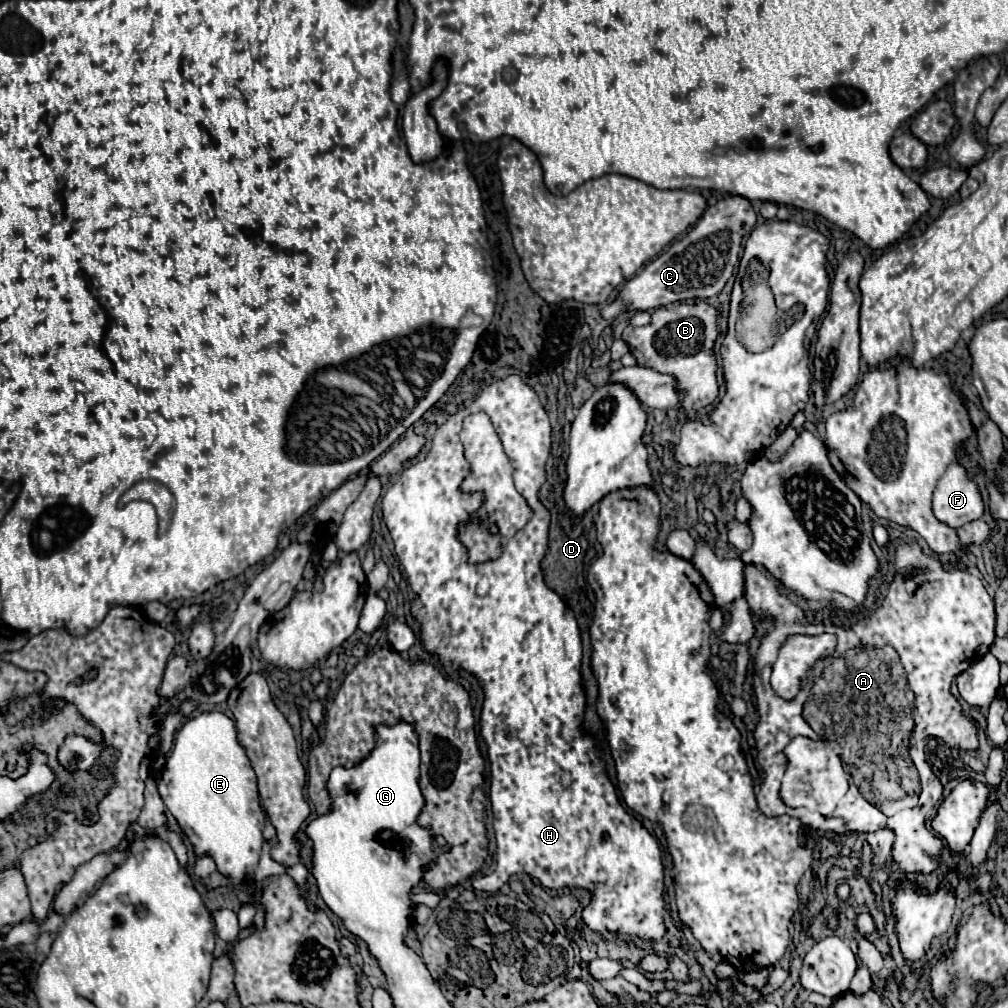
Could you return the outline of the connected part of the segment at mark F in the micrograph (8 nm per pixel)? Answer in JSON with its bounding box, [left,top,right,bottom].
[934,461,982,529]

